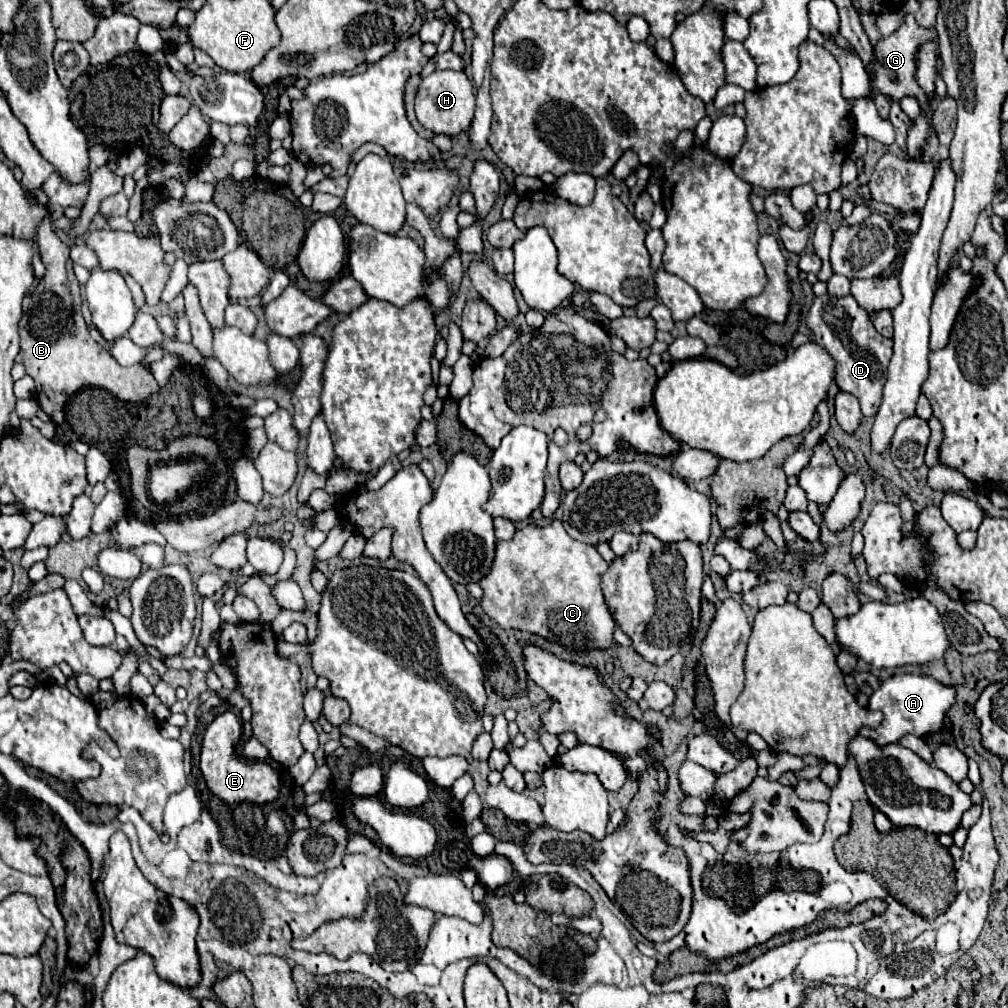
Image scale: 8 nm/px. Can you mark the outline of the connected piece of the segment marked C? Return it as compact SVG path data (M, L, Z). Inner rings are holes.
M553 520L549 526L535 526L529 524L515 532L511 540L497 540L493 568L489 568L489 576L485 580L479 580L479 586L483 588L481 608L487 612L487 616L497 622L501 628L515 628L523 632L533 632L539 636L545 636L549 640L557 640L567 648L611 648L615 644L613 630L615 620L611 618L603 592L601 592L601 574L609 568L609 564L599 556L595 546L583 544L579 540L573 540L561 520Z

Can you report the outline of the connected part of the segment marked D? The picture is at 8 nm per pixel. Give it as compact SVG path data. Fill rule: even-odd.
M817 296L809 308L805 322L811 330L813 342L821 344L821 348L833 356L837 364L835 380L839 388L843 392L851 392L859 400L863 416L875 416L881 404L881 390L885 384L893 342L875 330L867 312L857 304L857 300L853 300L853 296Z

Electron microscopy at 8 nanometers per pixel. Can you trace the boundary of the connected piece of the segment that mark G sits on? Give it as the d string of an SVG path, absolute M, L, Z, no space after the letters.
M907 14L903 24L893 34L881 36L879 42L873 46L873 62L871 62L871 80L873 80L871 88L873 88L873 92L885 96L887 100L895 100L895 102L899 102L905 96L913 96L919 104L927 104L927 102L931 102L935 98L947 96L947 88L945 88L945 82L941 78L943 62L941 62L939 56L937 56L937 80L935 80L933 94L923 92L923 88L917 84L917 78L915 78L915 72L917 72L917 52L919 52L921 44L925 44L929 40L937 40L937 32L929 30L929 28L921 28L915 22L913 14Z

